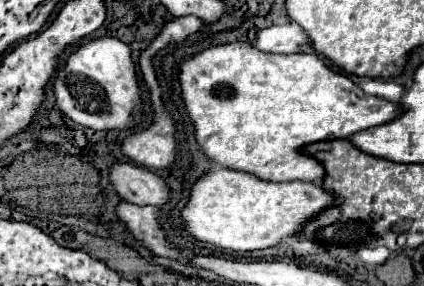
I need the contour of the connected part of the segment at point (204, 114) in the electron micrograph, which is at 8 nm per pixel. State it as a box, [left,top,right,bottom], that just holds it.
[180,41,404,185]

